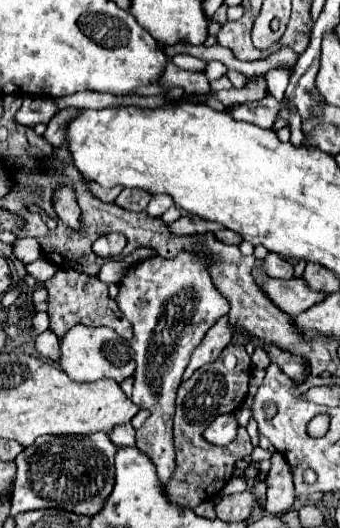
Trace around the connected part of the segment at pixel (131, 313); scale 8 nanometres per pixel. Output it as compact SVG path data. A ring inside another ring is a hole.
M180 253L174 259L152 257L132 265L120 281L116 303L122 315L134 327L134 337L130 339L136 361L132 401L140 409L150 411L146 423L136 431L136 447L152 457L158 477L166 485L174 465L172 417L176 389L182 383L182 375L192 351L196 345L200 345L204 333L228 313L228 299L224 299L212 285L202 257Z

